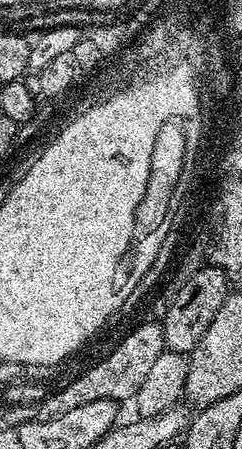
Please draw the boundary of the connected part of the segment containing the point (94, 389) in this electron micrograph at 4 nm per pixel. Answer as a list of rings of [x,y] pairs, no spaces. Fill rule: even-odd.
[[[142,321],[104,359],[99,359],[88,371],[83,371],[72,383],[64,385],[60,391],[52,390],[38,406],[38,418],[51,419],[54,415],[69,413],[69,409],[77,409],[80,405],[89,405],[89,401],[102,399],[130,400],[141,389],[141,381],[145,381],[150,367],[157,362],[164,351],[163,324],[159,321]]]

